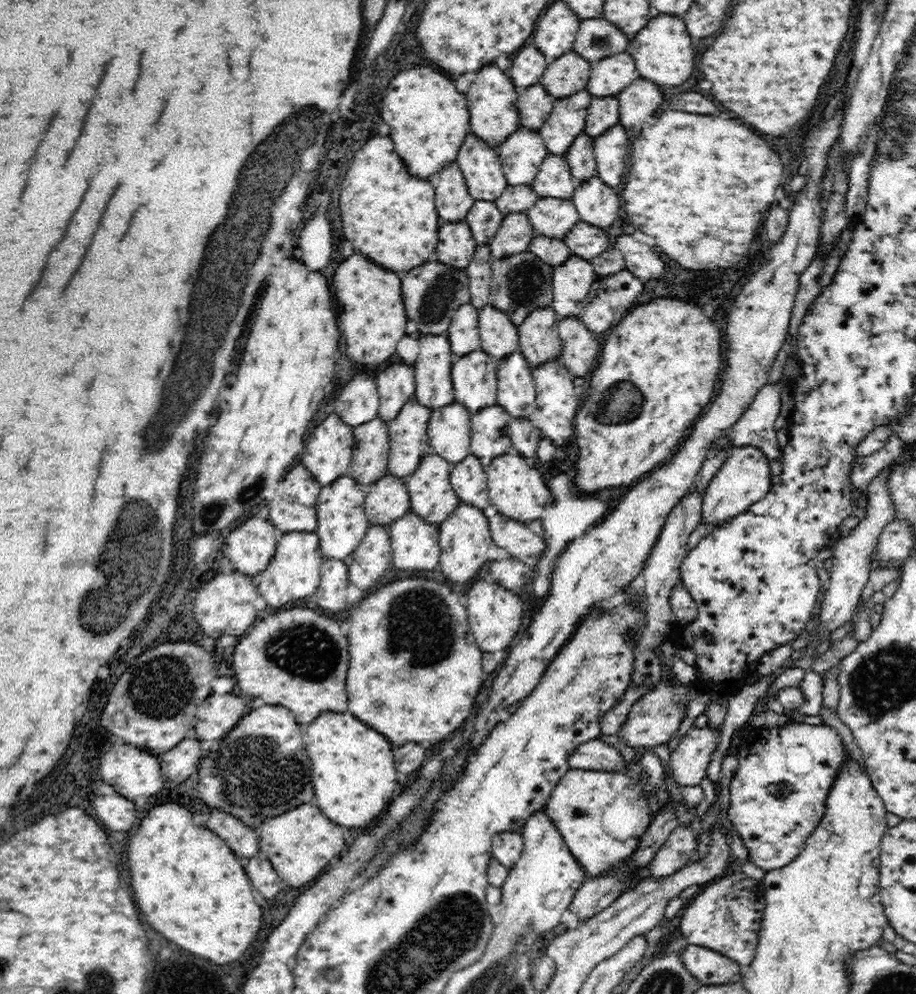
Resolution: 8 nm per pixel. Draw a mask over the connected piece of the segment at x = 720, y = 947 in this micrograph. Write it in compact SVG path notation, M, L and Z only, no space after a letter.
M741 870L728 872L725 877L705 884L695 898L688 900L684 906L686 910L684 910L684 915L679 924L680 934L686 938L688 944L703 946L708 950L719 952L722 956L733 960L744 969L750 966L754 960L766 904L761 881L748 877Z

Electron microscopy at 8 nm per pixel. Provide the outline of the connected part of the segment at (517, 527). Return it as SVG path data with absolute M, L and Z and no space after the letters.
M500 511L488 520L492 542L500 548L506 548L510 555L522 558L544 552L545 540L532 532L525 523L503 515Z

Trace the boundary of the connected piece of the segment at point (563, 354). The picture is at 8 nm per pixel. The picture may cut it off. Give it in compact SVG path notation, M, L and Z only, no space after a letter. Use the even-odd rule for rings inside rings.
M577 316L560 319L558 330L562 341L559 361L575 377L584 377L590 373L600 352L597 335Z

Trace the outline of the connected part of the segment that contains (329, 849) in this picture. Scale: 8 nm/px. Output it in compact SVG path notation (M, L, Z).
M315 802L300 806L280 816L264 819L254 826L259 834L259 853L270 860L278 878L290 886L303 886L318 878L346 849L344 830L334 824Z

